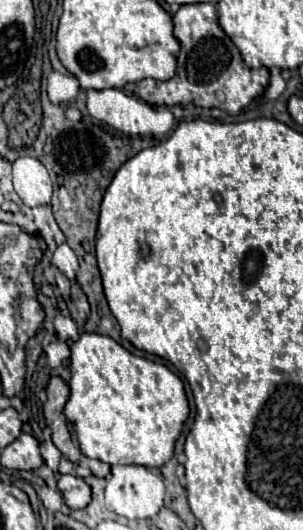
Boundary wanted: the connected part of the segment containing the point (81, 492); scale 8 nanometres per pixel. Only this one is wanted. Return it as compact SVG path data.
M60 475L58 489L64 497L64 503L70 509L84 509L92 499L92 491L90 491L88 483L76 475Z

